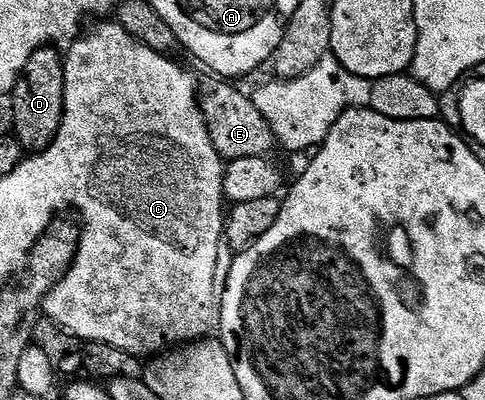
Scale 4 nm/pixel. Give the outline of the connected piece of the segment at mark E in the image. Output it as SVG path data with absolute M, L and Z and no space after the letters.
M228 81L217 82L217 87L212 87L208 92L203 92L200 99L200 107L204 111L204 120L208 126L210 133L210 141L214 141L214 149L218 149L220 158L225 161L241 159L242 157L258 157L259 155L268 157L273 153L272 147L277 146L276 138L272 135L270 125L266 121L266 117L262 117L262 113L258 113L258 109L254 105L254 101L247 95L243 95L239 91L239 86L233 85Z

